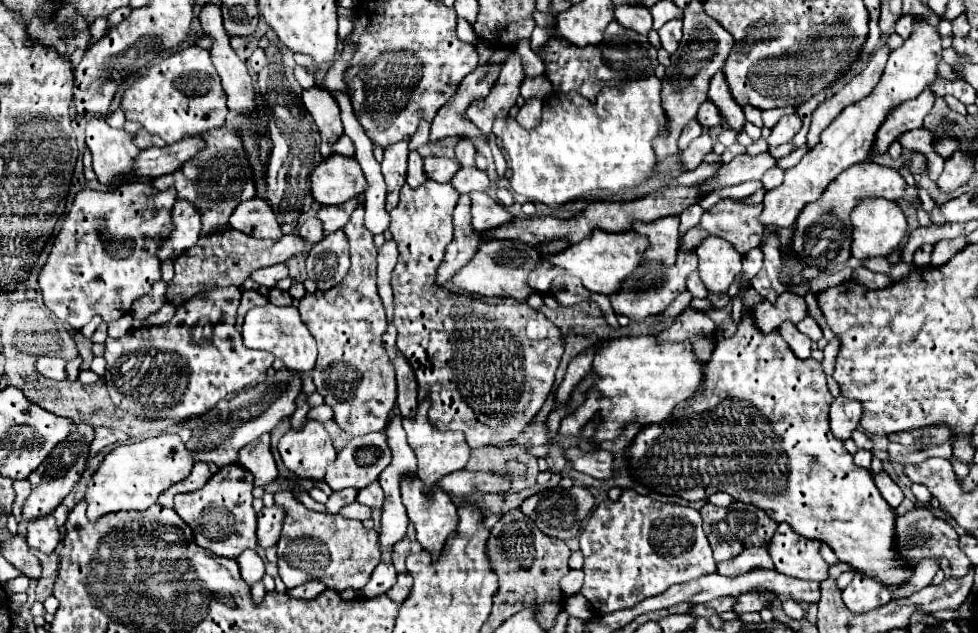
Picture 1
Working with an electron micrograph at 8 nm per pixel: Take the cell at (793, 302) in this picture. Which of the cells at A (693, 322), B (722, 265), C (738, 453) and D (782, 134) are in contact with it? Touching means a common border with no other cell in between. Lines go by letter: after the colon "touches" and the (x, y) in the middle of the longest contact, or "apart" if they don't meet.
A: apart
B: apart
C: touches (756, 326)
D: apart

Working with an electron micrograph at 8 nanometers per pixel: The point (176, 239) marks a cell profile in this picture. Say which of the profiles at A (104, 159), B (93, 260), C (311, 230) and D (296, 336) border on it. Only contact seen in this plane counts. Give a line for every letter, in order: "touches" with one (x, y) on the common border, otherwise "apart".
A: apart
B: touches (168, 234)
C: apart
D: apart

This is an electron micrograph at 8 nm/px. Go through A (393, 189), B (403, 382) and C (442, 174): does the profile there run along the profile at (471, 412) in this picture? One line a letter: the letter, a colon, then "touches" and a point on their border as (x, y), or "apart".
A: touches (398, 198)
B: touches (406, 359)
C: touches (438, 181)

